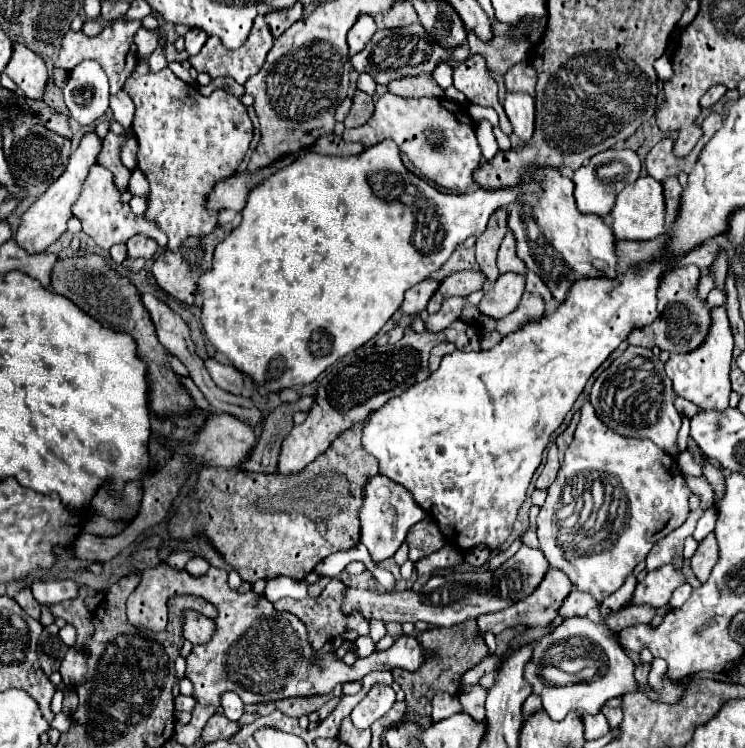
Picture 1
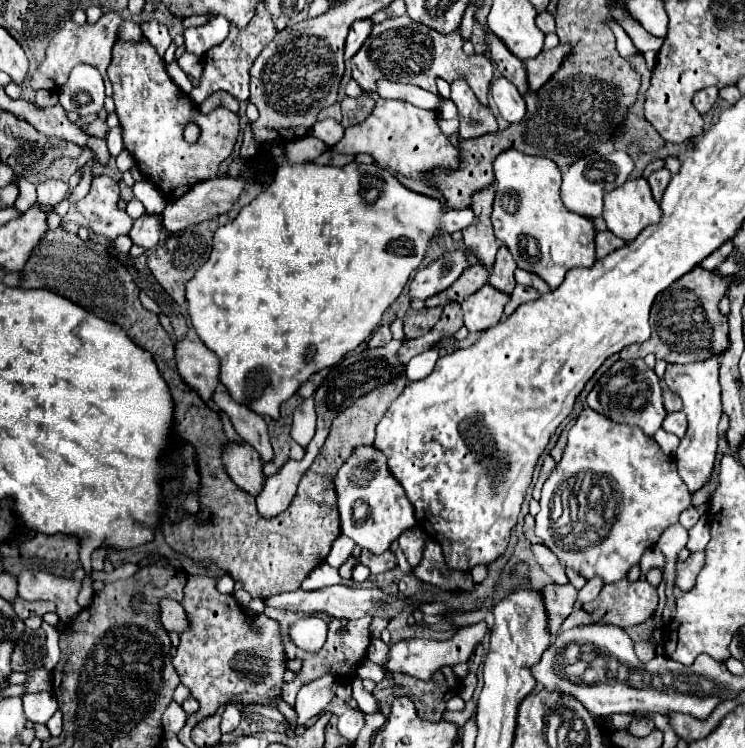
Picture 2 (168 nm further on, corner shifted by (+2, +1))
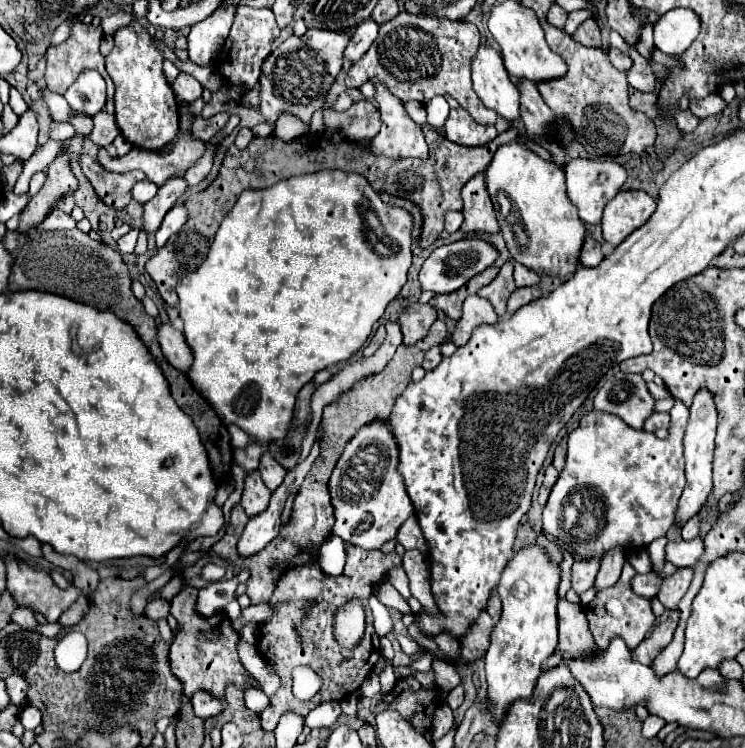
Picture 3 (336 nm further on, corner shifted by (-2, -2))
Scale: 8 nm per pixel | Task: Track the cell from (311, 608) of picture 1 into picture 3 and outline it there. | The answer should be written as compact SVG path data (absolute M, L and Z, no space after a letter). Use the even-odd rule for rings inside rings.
M347 546L347 564L345 564L343 574L339 574L339 576L325 576L317 562L295 566L295 568L289 568L285 572L285 576L281 574L273 596L269 598L269 604L271 604L271 608L275 608L275 612L267 622L261 624L261 634L267 644L263 658L269 666L273 664L275 674L281 678L279 690L273 696L269 696L269 706L259 714L263 730L267 730L267 732L273 730L277 726L279 716L285 710L293 710L301 716L307 716L309 710L313 710L321 702L341 700L343 696L349 696L373 672L375 662L381 656L379 636L375 634L373 626L371 624L367 626L367 632L357 648L347 650L347 648L341 648L337 644L337 640L333 638L331 618L335 616L335 610L341 604L345 604L345 598L349 598L349 596L361 596L361 600L367 608L367 600L373 594L373 586L381 578L385 578L387 572L397 564L401 564L401 556L397 552L391 552L391 554L383 554L379 550L365 552L357 546ZM305 602L311 602L311 606L313 606L307 616L301 614L301 608ZM301 664L313 668L323 680L321 690L317 692L317 696L313 696L311 702L295 700L295 696L291 692L291 670Z

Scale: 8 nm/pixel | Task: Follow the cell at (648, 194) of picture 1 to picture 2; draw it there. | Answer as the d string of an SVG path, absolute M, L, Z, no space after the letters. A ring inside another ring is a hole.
M629 179L605 195L603 219L607 229L625 241L633 241L645 227L661 221L661 207L651 195L647 179Z

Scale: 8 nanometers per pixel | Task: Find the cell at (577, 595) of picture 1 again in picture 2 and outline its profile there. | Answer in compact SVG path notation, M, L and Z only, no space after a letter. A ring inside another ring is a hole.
M595 577L593 581L587 581L587 583L585 583L585 587L577 591L577 601L579 601L579 603L583 603L583 605L587 605L587 603L595 601L595 597L597 597L597 595L599 595L599 591L601 591L601 587L603 587L603 581L601 581L599 577Z

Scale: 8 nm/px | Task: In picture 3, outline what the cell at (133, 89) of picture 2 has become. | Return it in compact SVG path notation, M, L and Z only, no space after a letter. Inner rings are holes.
M133 22L113 34L115 46L105 58L107 74L115 84L115 118L127 142L145 150L163 148L179 128L179 112L173 90L163 76L163 54L149 32Z

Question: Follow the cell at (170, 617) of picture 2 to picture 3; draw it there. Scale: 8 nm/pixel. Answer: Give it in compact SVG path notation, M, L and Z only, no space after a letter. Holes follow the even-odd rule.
M155 598L151 602L147 602L145 606L145 616L149 616L151 620L159 620L159 618L167 618L169 616L169 602L163 600L163 598Z

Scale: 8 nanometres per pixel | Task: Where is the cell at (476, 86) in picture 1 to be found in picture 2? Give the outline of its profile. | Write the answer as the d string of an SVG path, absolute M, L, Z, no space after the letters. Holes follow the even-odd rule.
M459 77L451 83L451 101L457 105L461 115L461 139L475 139L497 131L497 119L493 111L481 105L465 79Z

